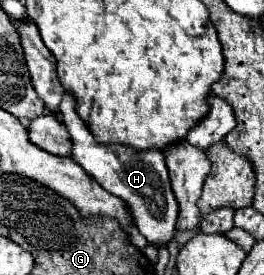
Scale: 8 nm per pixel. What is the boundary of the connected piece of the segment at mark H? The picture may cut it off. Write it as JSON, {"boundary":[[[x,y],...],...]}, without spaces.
{"boundary":[[[64,96],[60,104],[62,122],[68,128],[70,140],[74,144],[72,148],[72,160],[76,160],[106,192],[114,194],[116,198],[124,200],[124,204],[130,210],[132,222],[136,228],[146,236],[146,240],[156,246],[168,246],[168,242],[174,238],[174,224],[178,220],[178,204],[174,200],[174,192],[170,188],[168,170],[164,164],[162,152],[130,152],[130,148],[122,148],[120,144],[98,144],[94,136],[90,136],[90,130],[86,124],[78,120],[78,114],[74,112],[74,98]]]}

